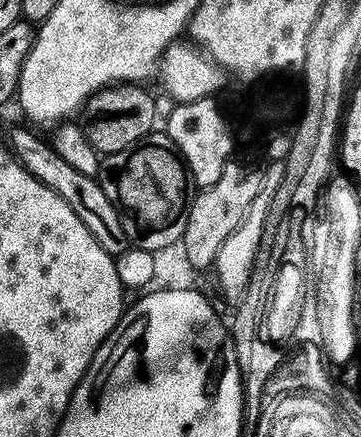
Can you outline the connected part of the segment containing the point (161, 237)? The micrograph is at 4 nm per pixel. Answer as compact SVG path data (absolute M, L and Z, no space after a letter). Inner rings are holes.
M152 131L140 139L136 145L125 151L117 151L113 161L119 165L107 165L101 176L101 186L105 195L109 195L109 203L119 209L121 227L125 227L128 242L136 249L160 251L170 245L178 246L183 240L185 223L189 223L189 207L193 196L191 170L183 160L183 153L168 137L166 132Z

